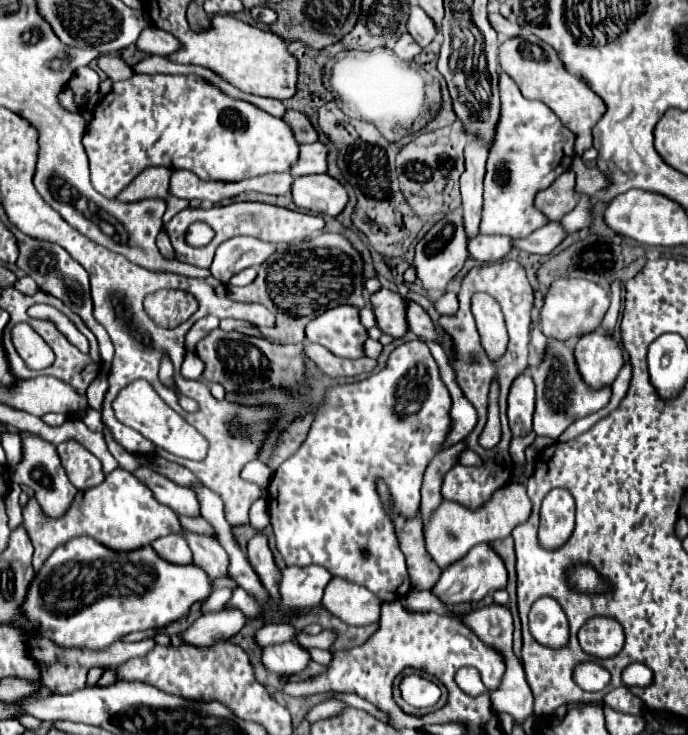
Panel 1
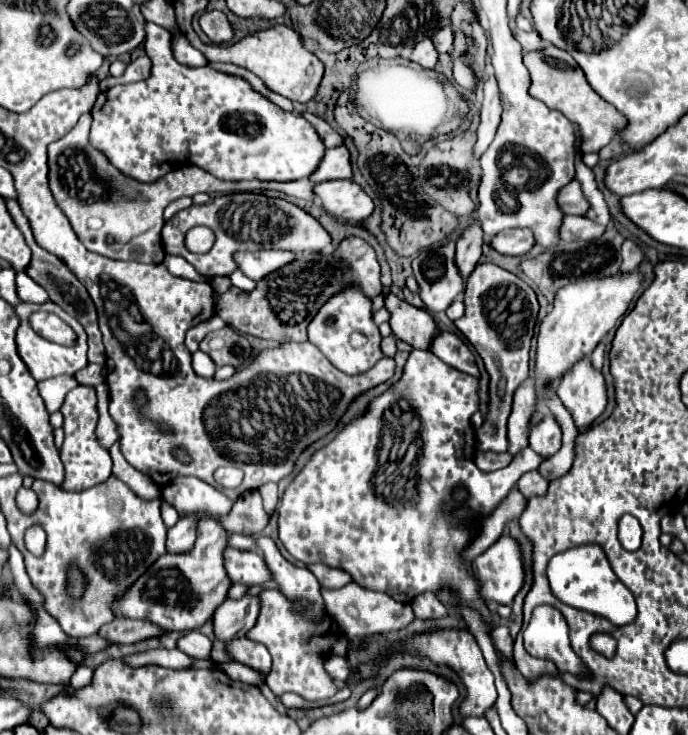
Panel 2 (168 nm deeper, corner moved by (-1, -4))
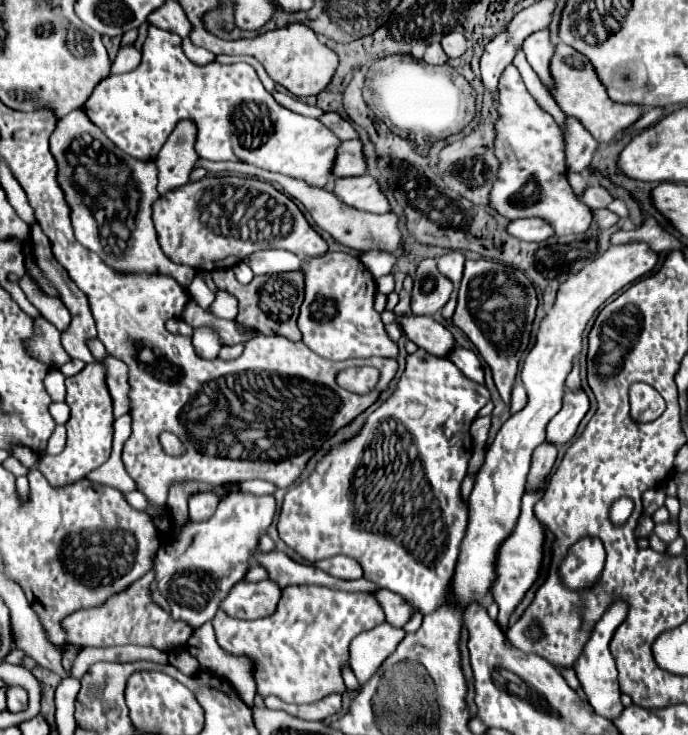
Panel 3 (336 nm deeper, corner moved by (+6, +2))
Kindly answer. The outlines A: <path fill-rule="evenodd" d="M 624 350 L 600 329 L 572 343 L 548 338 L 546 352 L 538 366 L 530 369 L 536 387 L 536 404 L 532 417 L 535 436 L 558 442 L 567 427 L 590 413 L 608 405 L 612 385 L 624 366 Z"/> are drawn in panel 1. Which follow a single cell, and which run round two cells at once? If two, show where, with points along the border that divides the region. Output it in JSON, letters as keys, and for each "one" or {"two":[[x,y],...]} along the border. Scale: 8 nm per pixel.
{"A":{"two":[[572,344],[571,357],[583,383],[594,390],[610,388]]}}

